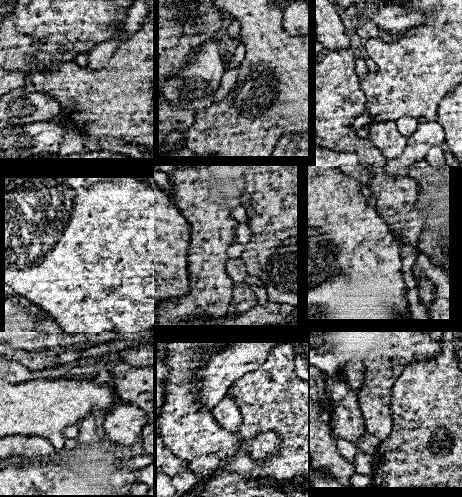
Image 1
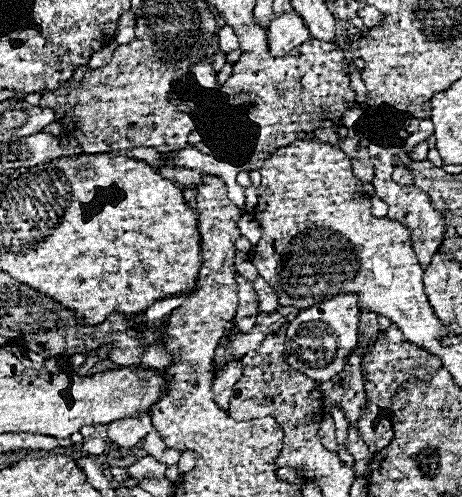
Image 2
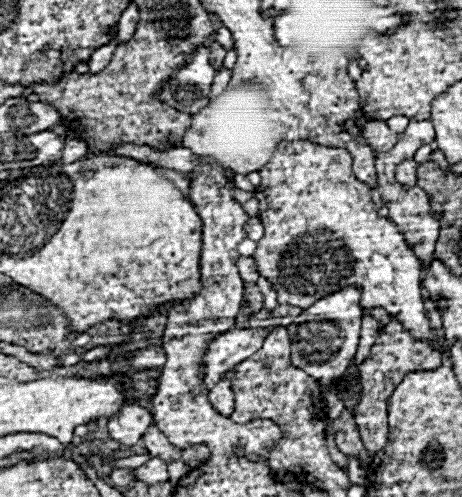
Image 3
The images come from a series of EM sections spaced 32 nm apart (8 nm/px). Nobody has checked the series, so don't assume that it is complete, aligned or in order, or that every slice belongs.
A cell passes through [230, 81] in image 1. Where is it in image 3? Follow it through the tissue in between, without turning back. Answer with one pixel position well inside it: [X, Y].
[222, 79]

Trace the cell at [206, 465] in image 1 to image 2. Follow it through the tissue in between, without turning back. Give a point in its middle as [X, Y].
[188, 461]

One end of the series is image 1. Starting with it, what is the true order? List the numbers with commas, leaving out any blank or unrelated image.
1, 3, 2

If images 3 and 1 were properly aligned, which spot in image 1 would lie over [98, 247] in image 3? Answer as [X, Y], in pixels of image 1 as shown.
[99, 260]

